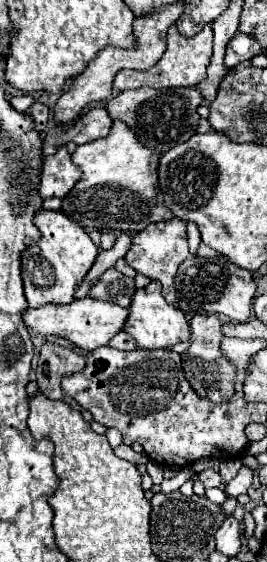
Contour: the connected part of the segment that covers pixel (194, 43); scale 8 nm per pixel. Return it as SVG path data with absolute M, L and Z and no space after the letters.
M174 25L168 29L168 47L162 55L162 59L146 69L146 71L134 71L134 69L122 69L118 71L114 79L114 89L140 89L140 87L152 87L152 89L172 89L172 87L194 87L196 83L206 79L206 67L212 55L212 25L206 25L198 35L184 37Z

